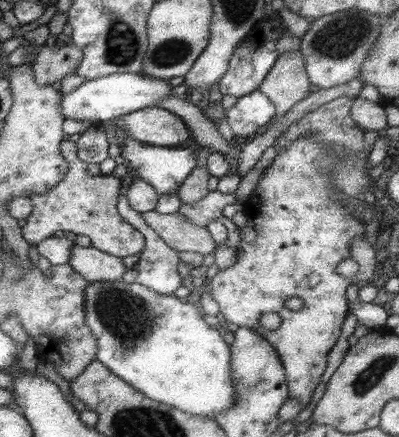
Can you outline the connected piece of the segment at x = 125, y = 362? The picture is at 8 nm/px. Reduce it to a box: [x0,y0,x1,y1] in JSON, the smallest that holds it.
[83,280,235,418]

